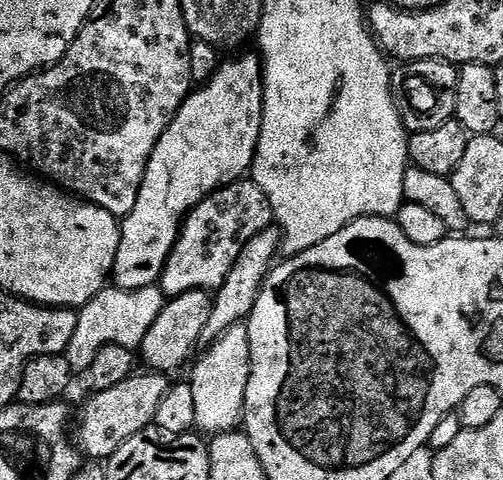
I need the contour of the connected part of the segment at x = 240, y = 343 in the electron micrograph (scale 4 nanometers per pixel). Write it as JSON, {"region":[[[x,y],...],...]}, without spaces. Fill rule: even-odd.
{"region":[[[243,323],[232,326],[213,344],[196,365],[189,382],[195,397],[196,426],[202,432],[225,433],[236,425],[238,428],[244,416],[246,387],[250,379],[248,326]]]}

